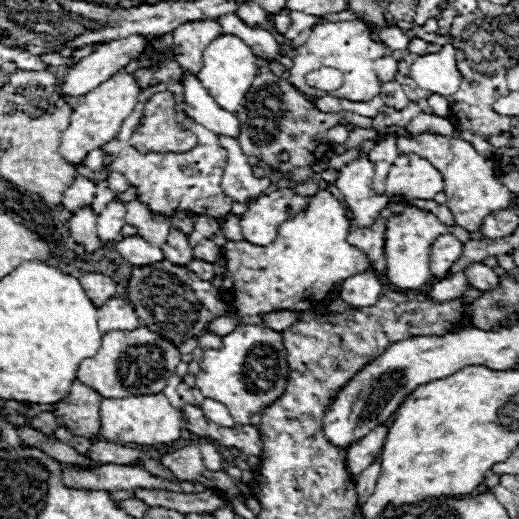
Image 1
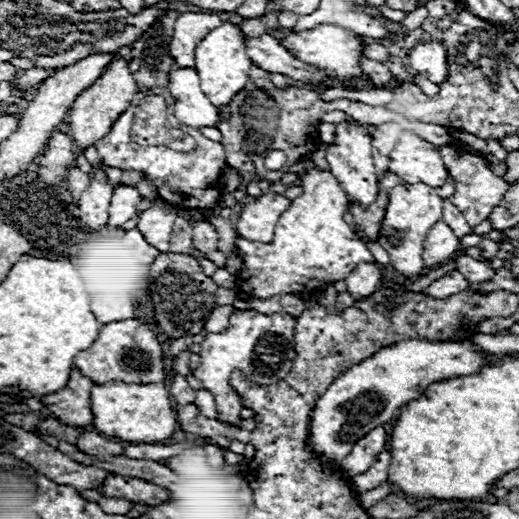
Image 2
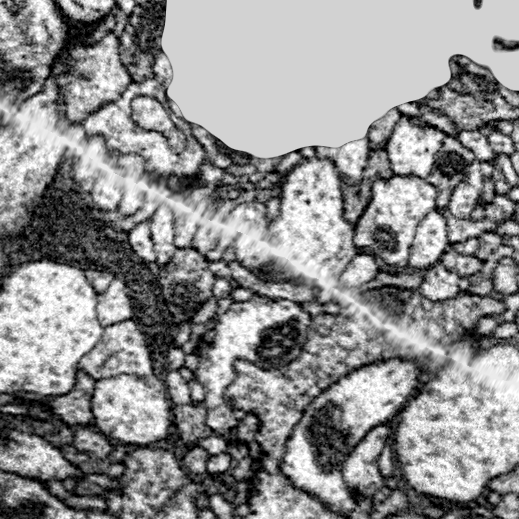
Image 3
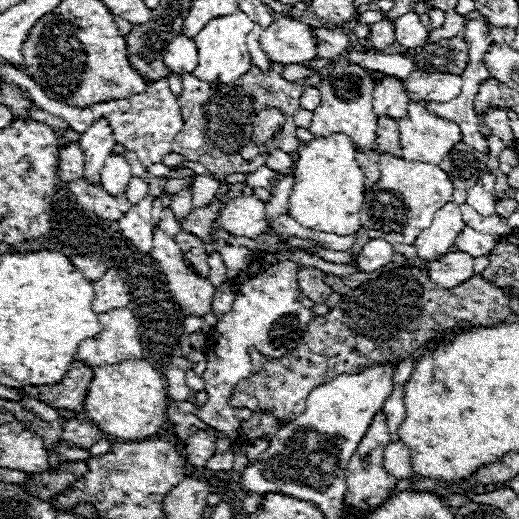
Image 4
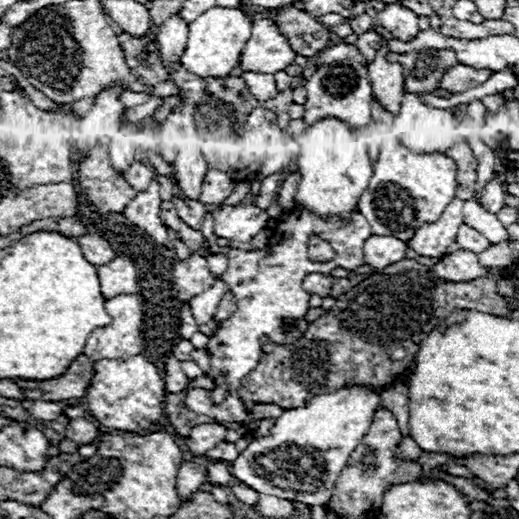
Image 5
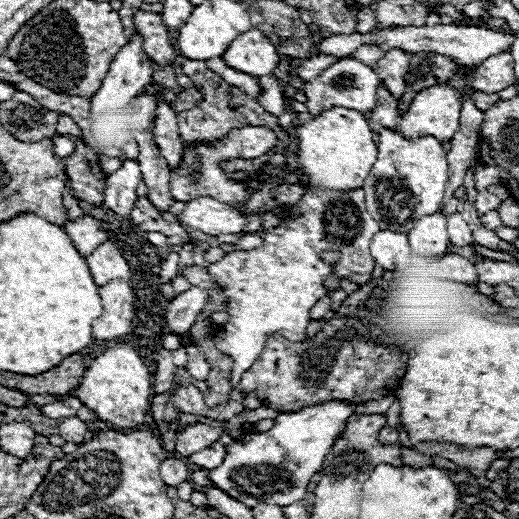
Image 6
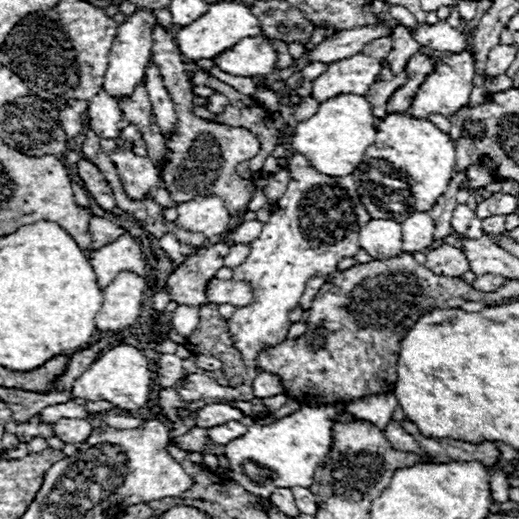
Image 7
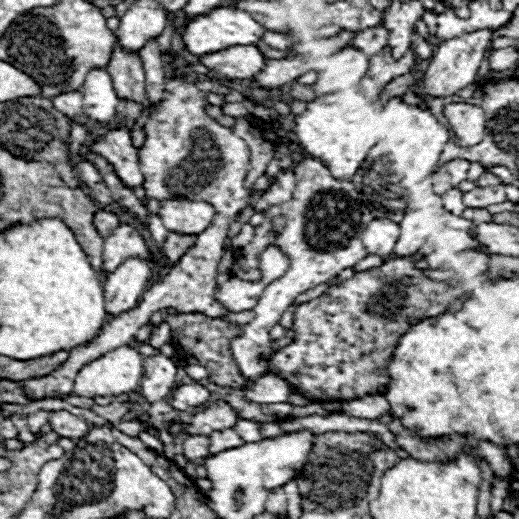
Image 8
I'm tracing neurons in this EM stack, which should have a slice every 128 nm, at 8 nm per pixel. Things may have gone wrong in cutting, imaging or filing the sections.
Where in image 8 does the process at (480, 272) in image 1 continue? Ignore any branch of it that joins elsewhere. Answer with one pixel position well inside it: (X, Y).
(453, 200)

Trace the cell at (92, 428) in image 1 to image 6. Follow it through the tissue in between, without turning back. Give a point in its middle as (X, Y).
(66, 376)

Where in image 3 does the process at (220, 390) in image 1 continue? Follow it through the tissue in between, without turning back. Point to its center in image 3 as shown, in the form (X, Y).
(268, 330)

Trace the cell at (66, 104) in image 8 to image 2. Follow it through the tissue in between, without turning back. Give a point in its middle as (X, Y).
(78, 182)

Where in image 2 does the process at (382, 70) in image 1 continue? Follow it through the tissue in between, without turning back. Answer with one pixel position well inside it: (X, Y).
(378, 52)

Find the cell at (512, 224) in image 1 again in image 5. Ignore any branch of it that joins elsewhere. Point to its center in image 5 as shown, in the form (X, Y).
(508, 216)

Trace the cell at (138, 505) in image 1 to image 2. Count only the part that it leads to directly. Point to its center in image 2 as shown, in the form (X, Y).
(112, 506)

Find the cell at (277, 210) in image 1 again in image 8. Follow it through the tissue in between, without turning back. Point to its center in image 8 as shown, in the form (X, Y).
(183, 216)

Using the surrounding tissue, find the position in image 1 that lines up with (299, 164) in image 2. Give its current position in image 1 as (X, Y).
(301, 164)

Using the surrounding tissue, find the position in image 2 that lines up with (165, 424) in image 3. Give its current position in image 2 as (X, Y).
(163, 419)

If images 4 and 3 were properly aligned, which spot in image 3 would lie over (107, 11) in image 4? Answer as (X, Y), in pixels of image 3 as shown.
(102, 4)

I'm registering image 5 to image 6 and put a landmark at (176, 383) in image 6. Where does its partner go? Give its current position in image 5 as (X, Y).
(185, 382)

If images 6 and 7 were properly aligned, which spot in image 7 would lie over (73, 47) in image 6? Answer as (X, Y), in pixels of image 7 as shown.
(66, 51)

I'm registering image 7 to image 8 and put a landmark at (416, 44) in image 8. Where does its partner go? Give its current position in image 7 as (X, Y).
(418, 44)

